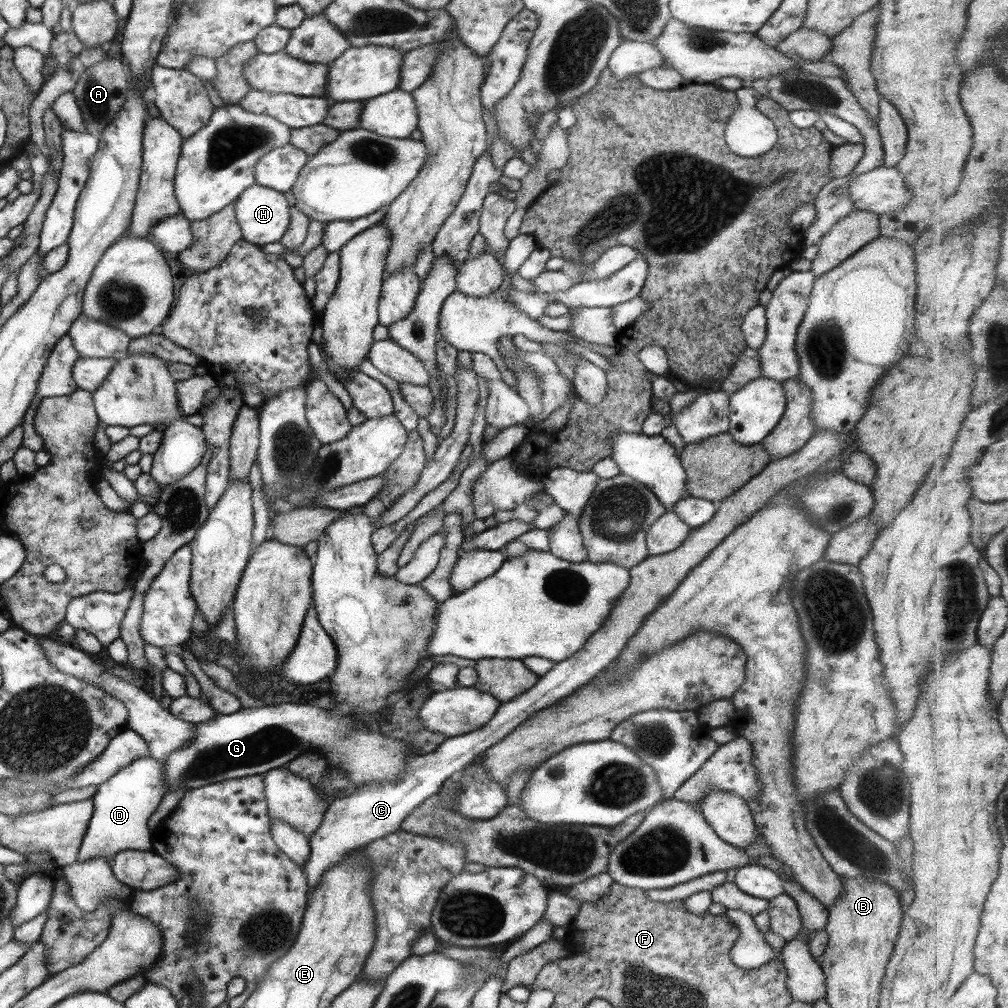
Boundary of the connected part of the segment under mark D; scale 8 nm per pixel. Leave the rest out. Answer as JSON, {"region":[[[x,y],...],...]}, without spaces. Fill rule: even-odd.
{"region":[[[135,758],[127,767],[117,770],[111,779],[99,785],[91,803],[93,804],[93,812],[89,817],[86,831],[84,832],[81,846],[77,853],[77,862],[93,859],[94,856],[107,857],[110,860],[114,854],[127,847],[147,848],[151,844],[150,831],[147,829],[147,820],[153,814],[159,805],[164,792],[163,779],[161,779],[161,772],[163,772],[162,762],[150,758]]]}

